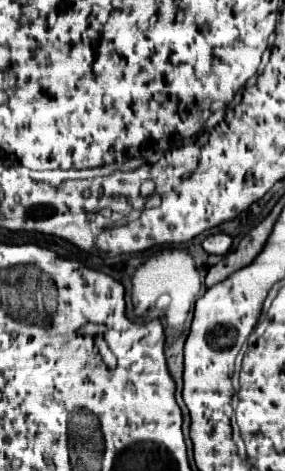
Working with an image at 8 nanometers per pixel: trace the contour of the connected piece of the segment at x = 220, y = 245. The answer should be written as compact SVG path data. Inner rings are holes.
M214 233L214 235L204 239L202 247L212 255L226 255L232 247L232 237L226 233Z

